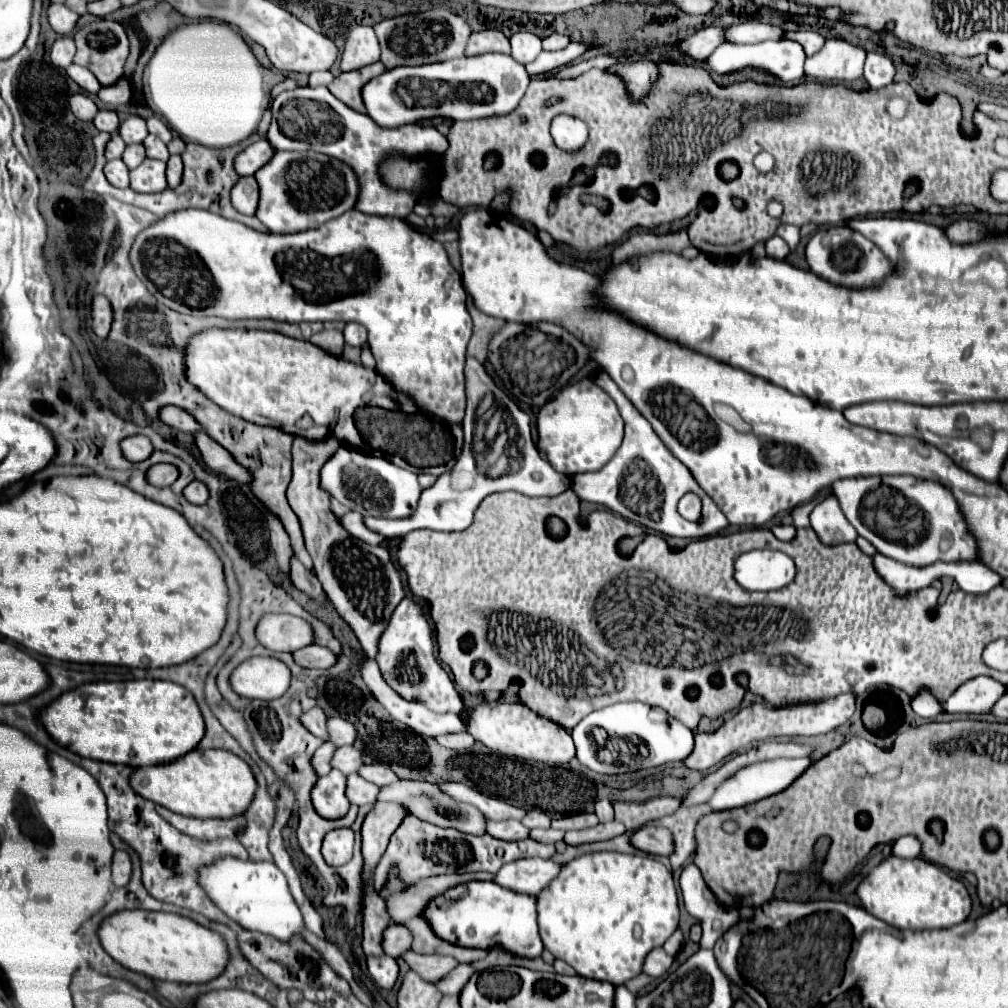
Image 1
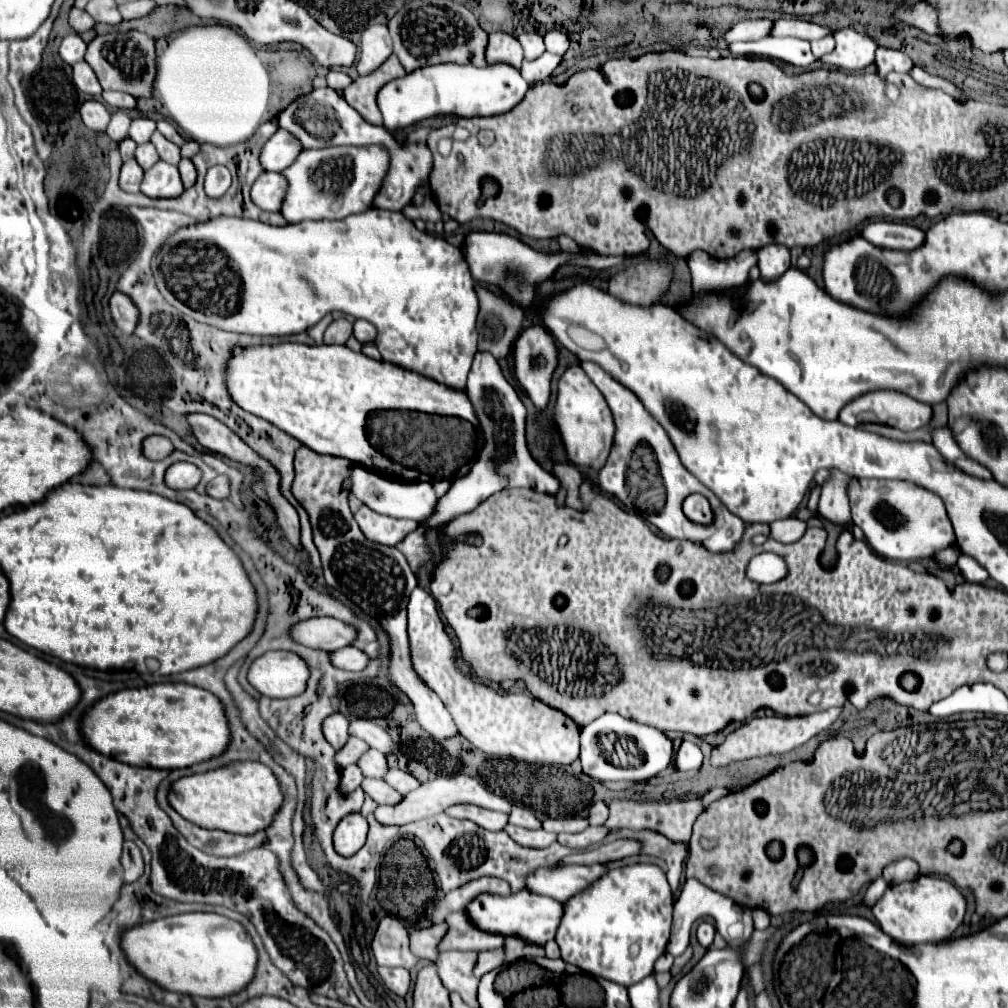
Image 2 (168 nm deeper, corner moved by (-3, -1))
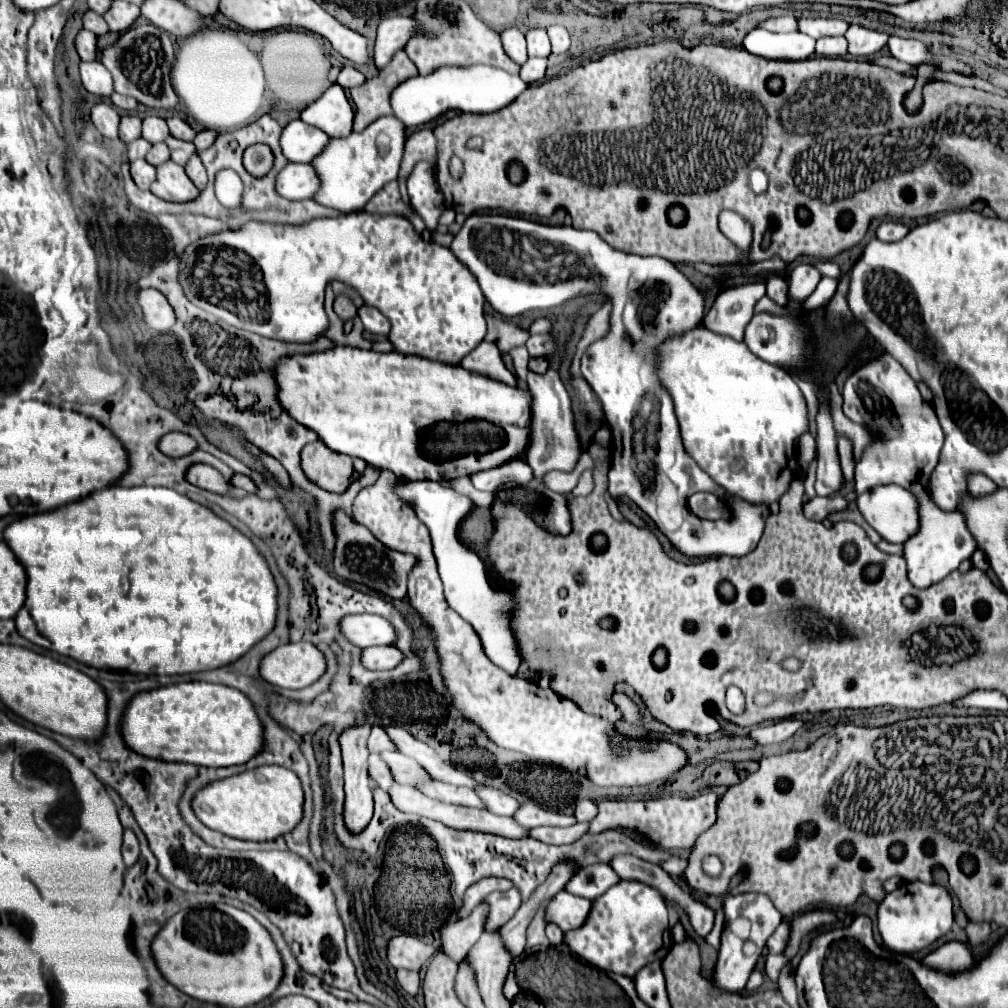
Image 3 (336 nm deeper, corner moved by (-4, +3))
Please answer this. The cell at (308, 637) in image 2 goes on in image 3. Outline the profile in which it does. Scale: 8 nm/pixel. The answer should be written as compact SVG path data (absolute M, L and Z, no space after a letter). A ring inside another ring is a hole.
M374 614L344 616L338 622L338 626L340 626L342 636L358 648L376 646L376 644L390 646L396 640L396 632L390 626L390 622L384 620L382 616L374 616Z

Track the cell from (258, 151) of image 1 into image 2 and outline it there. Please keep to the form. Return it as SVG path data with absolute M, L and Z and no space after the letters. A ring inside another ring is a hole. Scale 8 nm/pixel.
M279 128L263 146L261 166L265 170L283 172L283 168L289 168L291 162L297 160L299 152L303 152L299 140L295 140L295 136L289 136L289 132L283 132L283 128Z

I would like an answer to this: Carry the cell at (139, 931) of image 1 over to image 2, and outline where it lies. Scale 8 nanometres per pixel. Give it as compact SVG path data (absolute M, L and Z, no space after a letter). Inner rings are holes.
M189 912L189 914L177 914L177 916L167 916L161 920L153 920L141 926L135 926L123 934L121 942L129 962L149 980L157 982L161 988L187 994L187 996L203 996L203 998L229 998L233 994L239 994L245 990L257 970L257 960L259 954L255 950L255 944L247 930L221 914L213 912Z

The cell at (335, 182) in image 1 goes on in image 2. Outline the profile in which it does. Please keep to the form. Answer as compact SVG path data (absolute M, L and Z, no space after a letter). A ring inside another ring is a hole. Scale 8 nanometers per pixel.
M331 146L331 148L323 148L323 150L303 150L299 154L299 158L295 160L295 164L291 164L285 172L281 172L287 182L289 182L289 190L281 208L281 214L291 222L303 222L303 220L341 220L345 216L351 214L359 214L365 212L367 208L373 206L373 198L375 192L379 192L381 184L383 184L383 176L387 174L389 168L389 156L385 148L375 146L367 146L367 148L359 148L359 146Z

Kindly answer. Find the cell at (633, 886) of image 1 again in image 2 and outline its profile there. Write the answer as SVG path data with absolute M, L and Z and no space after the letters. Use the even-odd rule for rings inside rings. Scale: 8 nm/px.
M633 864L609 870L601 880L563 906L565 914L555 936L561 958L593 976L629 988L649 976L655 960L665 952L671 932L673 896L659 866ZM635 944L637 954L633 956L631 948Z

